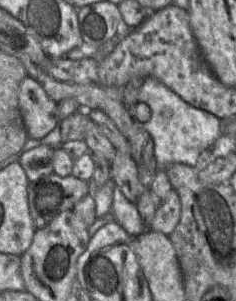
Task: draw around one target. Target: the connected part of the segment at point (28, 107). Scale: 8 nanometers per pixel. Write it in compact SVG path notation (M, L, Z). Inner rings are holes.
M26 76L20 84L18 99L29 138L43 139L60 123L57 108L58 103L47 95L43 87L35 79Z

